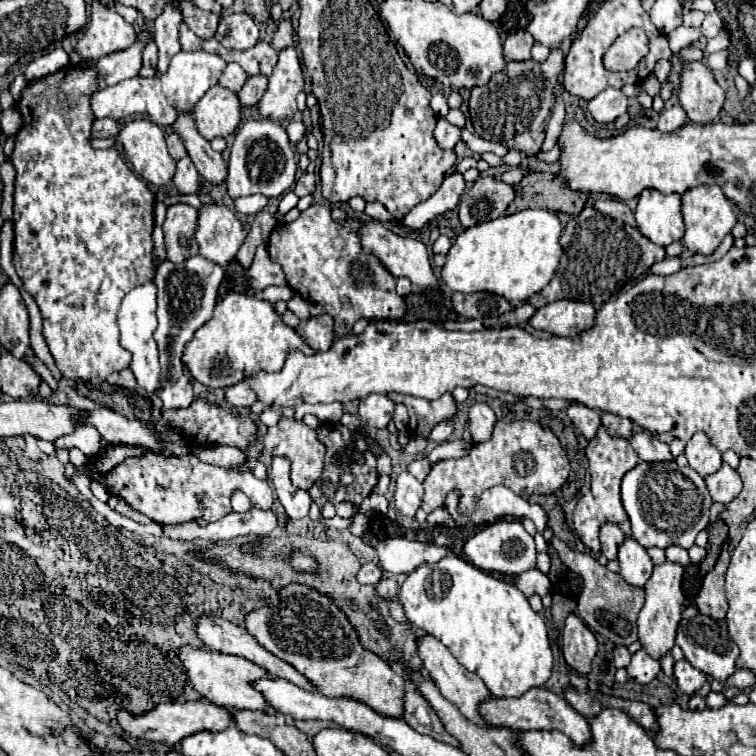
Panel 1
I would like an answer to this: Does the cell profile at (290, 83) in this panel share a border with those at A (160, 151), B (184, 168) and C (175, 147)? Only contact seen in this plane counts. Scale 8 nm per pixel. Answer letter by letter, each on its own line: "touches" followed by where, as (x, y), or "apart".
A: apart
B: apart
C: apart

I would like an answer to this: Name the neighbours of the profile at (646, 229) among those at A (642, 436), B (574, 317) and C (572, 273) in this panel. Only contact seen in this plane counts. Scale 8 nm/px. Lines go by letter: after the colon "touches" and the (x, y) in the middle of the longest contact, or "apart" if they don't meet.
A: apart
B: apart
C: touches (649, 238)

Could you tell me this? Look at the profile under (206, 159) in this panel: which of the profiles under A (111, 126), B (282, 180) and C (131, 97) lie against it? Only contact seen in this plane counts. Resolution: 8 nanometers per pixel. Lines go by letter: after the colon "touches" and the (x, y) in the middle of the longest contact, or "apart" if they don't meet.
A: apart
B: touches (227, 173)
C: touches (179, 115)

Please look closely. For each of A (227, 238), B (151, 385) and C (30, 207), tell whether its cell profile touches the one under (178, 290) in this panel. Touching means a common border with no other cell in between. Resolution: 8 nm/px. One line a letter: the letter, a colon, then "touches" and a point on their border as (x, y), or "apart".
A: touches (211, 260)
B: touches (155, 339)
C: touches (155, 273)

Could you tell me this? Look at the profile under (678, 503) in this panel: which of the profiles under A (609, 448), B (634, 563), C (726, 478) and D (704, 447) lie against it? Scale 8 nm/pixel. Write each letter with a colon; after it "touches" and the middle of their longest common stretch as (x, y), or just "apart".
A: touches (620, 490)
B: touches (638, 542)
C: touches (708, 490)
D: touches (695, 471)

